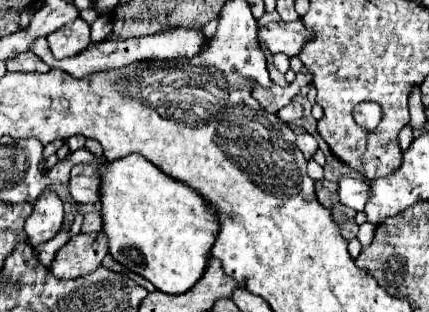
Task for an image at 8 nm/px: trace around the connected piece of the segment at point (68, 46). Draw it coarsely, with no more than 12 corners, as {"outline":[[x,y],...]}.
{"outline":[[75,20],[47,36],[55,58],[89,46],[89,24]]}

